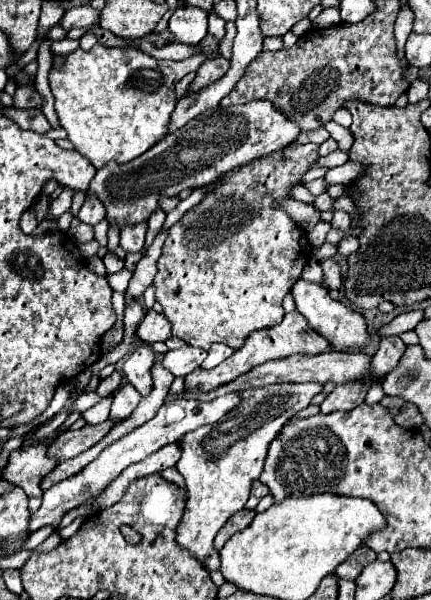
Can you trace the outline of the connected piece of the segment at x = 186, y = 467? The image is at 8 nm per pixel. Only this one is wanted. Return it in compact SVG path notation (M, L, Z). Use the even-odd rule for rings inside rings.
M277 383L245 389L241 391L243 405L239 405L239 409L231 409L223 421L201 425L179 439L181 459L175 463L175 469L185 477L187 505L177 527L177 543L189 549L207 571L219 569L219 553L213 547L213 539L227 519L245 507L251 483L263 471L269 443L279 429L321 391L323 387L315 383Z

